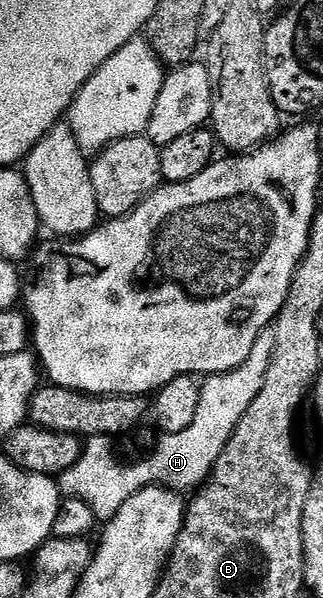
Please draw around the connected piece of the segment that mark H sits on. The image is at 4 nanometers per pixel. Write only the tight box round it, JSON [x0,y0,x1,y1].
[57,330,274,521]

